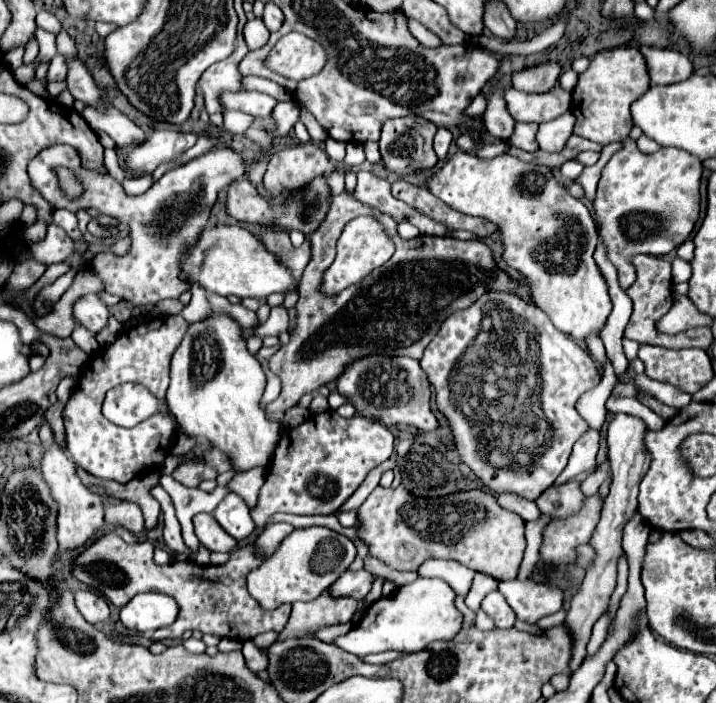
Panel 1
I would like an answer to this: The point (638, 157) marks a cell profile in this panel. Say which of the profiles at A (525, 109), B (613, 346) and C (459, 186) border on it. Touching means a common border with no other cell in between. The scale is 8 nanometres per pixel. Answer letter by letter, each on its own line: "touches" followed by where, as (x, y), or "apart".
A: apart
B: touches (613, 266)
C: touches (596, 226)

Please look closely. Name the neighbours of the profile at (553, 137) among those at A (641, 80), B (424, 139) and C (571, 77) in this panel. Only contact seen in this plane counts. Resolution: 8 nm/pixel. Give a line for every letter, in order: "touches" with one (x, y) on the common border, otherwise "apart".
A: touches (574, 120)
B: apart
C: apart

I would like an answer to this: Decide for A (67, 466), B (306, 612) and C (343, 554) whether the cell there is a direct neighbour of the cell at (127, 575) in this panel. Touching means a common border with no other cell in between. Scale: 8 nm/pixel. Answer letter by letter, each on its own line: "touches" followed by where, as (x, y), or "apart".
A: touches (88, 545)
B: touches (288, 618)
C: touches (255, 598)

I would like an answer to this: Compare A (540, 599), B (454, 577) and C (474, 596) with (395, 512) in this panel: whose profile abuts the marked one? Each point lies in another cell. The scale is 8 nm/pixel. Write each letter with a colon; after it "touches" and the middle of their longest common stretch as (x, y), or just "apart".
A: touches (507, 580)
B: touches (448, 559)
C: touches (489, 575)

